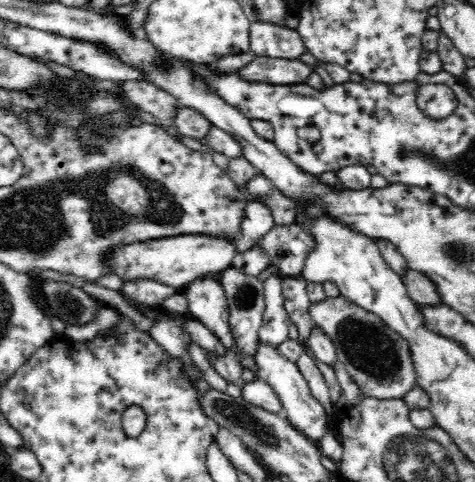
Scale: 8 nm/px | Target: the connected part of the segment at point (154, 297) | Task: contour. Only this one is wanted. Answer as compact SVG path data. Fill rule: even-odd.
M136 280L136 282L125 282L120 288L127 298L135 300L139 304L148 305L149 307L157 308L161 302L172 295L176 295L181 291L167 284L160 284L154 280Z

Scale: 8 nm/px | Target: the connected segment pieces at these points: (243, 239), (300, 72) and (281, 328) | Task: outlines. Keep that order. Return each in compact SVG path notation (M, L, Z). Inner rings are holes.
M250 200L244 208L242 230L235 242L236 252L246 252L253 248L255 242L275 226L272 210L261 201Z
M255 56L255 60L238 70L246 81L260 81L268 84L304 84L315 70L299 60L274 59Z
M272 274L263 281L265 311L258 330L259 343L277 347L288 340L288 328L293 322L284 308L282 277Z

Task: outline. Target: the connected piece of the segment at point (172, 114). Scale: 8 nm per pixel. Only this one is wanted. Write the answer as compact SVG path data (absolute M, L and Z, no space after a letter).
M124 80L118 82L121 90L126 93L129 102L152 114L160 120L160 124L175 128L175 117L177 116L178 99L160 87L142 80Z

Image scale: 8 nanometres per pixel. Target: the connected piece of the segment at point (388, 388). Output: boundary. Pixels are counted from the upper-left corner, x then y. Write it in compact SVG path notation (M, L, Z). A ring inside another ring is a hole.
M342 295L313 302L309 313L314 324L332 339L337 360L344 365L362 394L382 400L402 399L418 386L408 339L386 325L382 317L348 301Z

